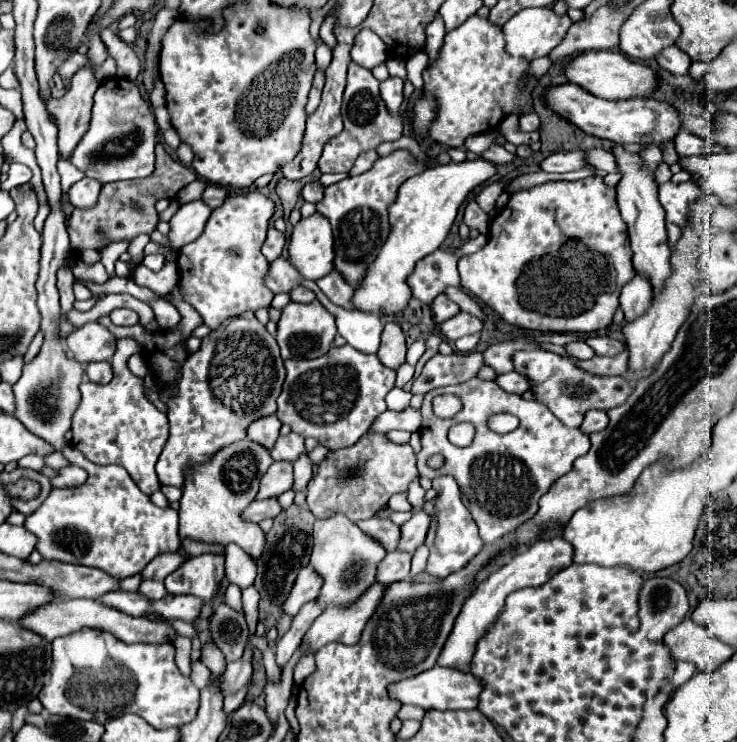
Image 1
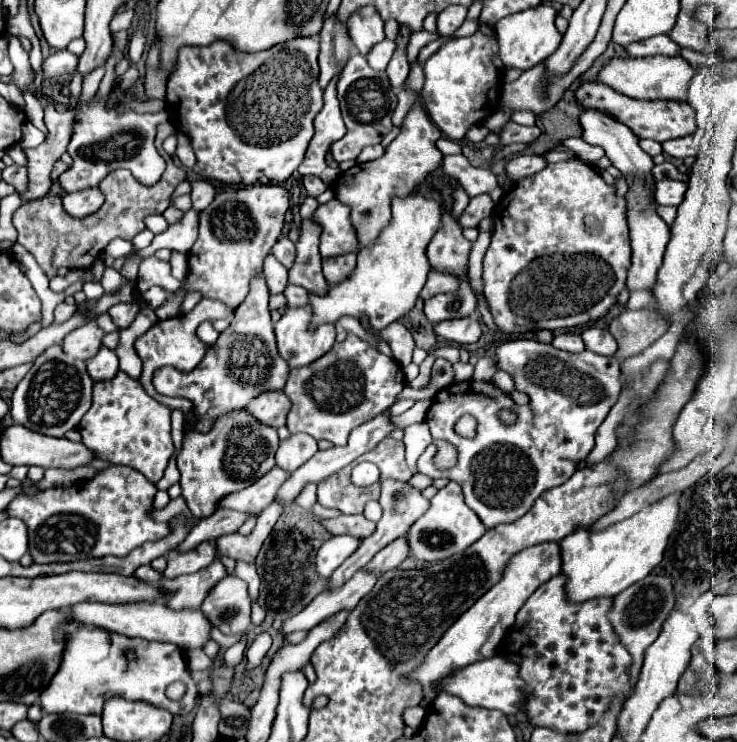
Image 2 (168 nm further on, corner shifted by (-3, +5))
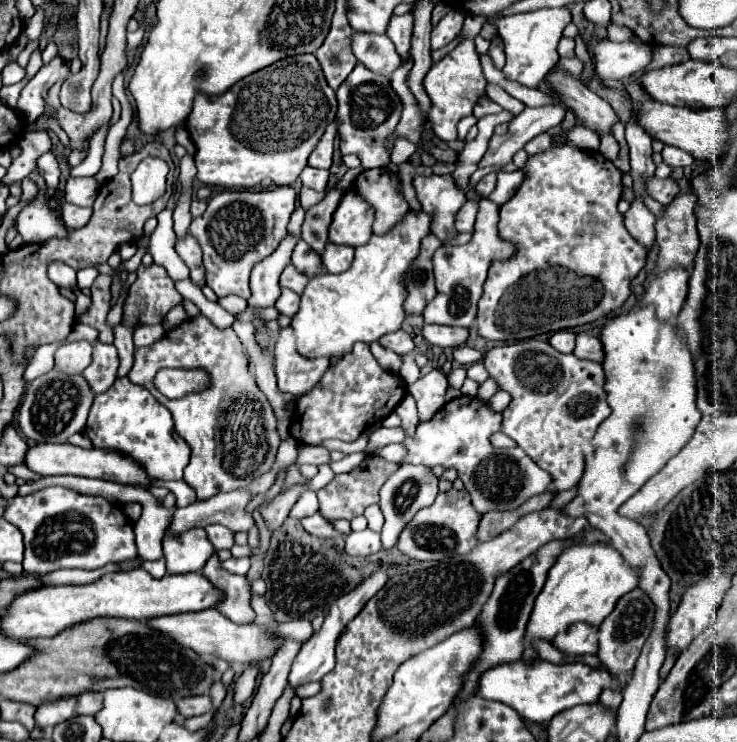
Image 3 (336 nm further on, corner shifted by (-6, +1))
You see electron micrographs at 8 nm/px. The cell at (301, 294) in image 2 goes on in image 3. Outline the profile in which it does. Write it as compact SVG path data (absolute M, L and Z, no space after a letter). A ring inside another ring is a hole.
M284 288L280 298L276 300L274 308L278 308L278 312L284 316L294 316L300 308L300 296L296 292L290 292L288 288Z

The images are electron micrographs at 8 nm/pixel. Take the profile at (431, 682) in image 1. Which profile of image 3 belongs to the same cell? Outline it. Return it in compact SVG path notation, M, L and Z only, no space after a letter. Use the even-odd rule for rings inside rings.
M516 660L514 664L502 664L490 672L482 674L478 696L488 700L498 700L508 706L512 706L524 720L532 722L550 722L556 714L574 708L578 704L594 704L598 702L604 688L610 688L614 692L622 692L622 682L614 678L606 664L600 664L598 668L592 668L582 662L572 664L552 664L546 660L536 660L532 666L524 660Z

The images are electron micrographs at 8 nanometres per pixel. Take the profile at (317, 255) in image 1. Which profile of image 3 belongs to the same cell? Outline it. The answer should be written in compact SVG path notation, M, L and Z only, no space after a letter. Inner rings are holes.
M348 190L342 198L342 204L334 212L330 224L330 242L360 246L366 244L372 236L374 208L356 192Z

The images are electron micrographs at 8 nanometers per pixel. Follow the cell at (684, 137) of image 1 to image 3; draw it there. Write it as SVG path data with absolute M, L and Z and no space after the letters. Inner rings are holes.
M664 146L664 150L662 150L662 160L664 160L664 164L668 164L670 168L674 168L674 166L690 166L692 162L694 162L694 158L688 154L688 152L684 152L684 150L680 150L680 148L676 148L676 146Z

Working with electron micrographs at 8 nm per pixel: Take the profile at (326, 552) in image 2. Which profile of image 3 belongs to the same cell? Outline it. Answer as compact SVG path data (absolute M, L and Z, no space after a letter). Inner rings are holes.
M368 528L362 532L352 532L346 538L346 552L350 556L370 556L370 554L376 554L378 550L382 550L380 534L372 532Z

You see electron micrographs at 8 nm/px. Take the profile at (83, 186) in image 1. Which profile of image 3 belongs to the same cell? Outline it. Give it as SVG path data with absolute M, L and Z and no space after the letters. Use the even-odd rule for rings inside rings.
M68 202L62 206L62 218L64 218L66 226L72 228L72 230L86 226L88 220L90 220L90 212L92 212L90 208L78 208L78 206L68 204Z

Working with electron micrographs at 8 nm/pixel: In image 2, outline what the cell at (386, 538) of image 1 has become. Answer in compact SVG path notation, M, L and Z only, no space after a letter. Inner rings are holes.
M363 514L337 516L333 520L321 520L321 522L331 534L349 534L349 536L357 536L361 540L365 540L375 530L375 522L367 520Z

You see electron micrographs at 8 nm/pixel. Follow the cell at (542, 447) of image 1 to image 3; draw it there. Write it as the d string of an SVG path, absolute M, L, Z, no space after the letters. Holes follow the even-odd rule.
M460 396L448 404L444 404L436 416L424 424L418 424L414 436L406 436L406 458L408 464L426 464L436 466L442 464L444 468L456 468L464 488L472 498L472 506L480 512L492 510L514 510L524 504L528 498L542 494L550 476L534 464L520 448L512 450L496 450L490 444L490 434L500 432L502 414L492 412L486 404L478 398Z

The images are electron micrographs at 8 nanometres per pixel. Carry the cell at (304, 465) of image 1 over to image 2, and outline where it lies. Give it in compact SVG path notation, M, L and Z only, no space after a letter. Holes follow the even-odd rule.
M307 484L299 494L297 494L297 498L295 498L295 502L299 504L299 506L305 506L307 510L315 504L315 484Z

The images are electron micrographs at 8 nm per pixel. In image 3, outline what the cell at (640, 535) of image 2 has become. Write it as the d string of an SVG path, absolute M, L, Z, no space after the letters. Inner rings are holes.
M592 544L592 546L572 546L556 560L554 568L548 574L548 580L542 592L536 598L534 610L530 614L526 634L524 634L524 652L526 662L538 660L534 640L552 642L558 634L566 632L572 624L600 626L602 620L614 610L614 604L620 596L638 586L638 572L628 568L616 548L610 544Z

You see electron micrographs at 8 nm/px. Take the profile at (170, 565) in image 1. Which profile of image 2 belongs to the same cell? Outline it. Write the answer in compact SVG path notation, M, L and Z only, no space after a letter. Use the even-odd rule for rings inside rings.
M219 508L213 516L209 516L207 520L199 520L191 532L187 534L187 538L177 546L179 552L189 552L193 550L195 546L199 546L201 542L215 542L219 536L225 536L225 534L231 534L231 532L237 532L239 526L249 520L249 518L255 518L255 514L245 514L245 512L237 512L237 510L231 510L231 508Z

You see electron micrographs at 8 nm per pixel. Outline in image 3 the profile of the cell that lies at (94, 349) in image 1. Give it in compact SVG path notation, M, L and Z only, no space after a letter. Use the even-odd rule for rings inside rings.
M66 342L56 350L54 368L64 374L80 374L92 360L92 344L82 342Z

